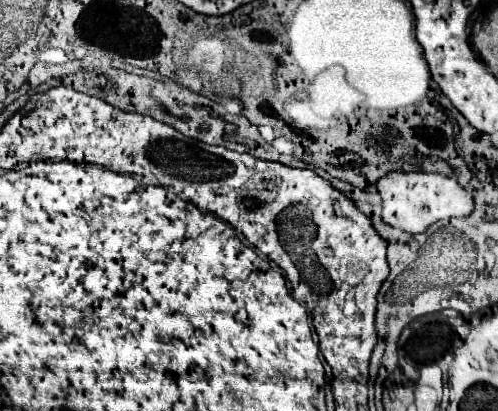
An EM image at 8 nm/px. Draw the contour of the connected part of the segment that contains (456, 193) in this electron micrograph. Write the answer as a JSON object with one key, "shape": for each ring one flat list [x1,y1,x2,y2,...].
{"shape":[[389,172,377,180,377,192,381,196,385,222,409,234,425,232,425,228,441,218,471,216,475,210,471,192,461,188,455,178,441,172]]}

